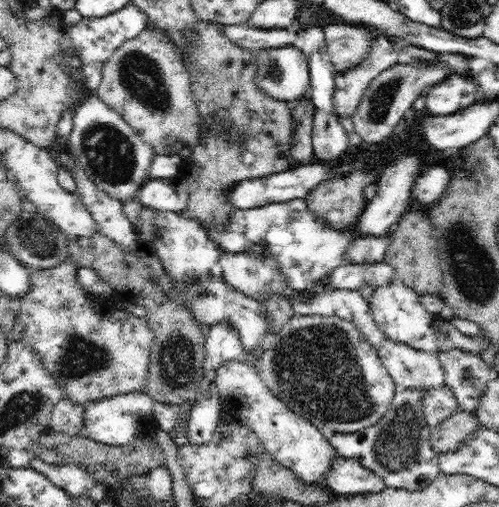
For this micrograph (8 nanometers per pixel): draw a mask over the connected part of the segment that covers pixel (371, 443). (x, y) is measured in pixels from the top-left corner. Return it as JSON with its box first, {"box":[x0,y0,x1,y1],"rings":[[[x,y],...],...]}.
{"box":[328,388,441,491],"rings":[[[397,388],[388,412],[375,425],[353,434],[328,437],[340,457],[361,463],[373,471],[384,486],[393,490],[421,491],[441,473],[439,454],[431,448],[431,427],[425,421],[421,399],[423,391]]]}

